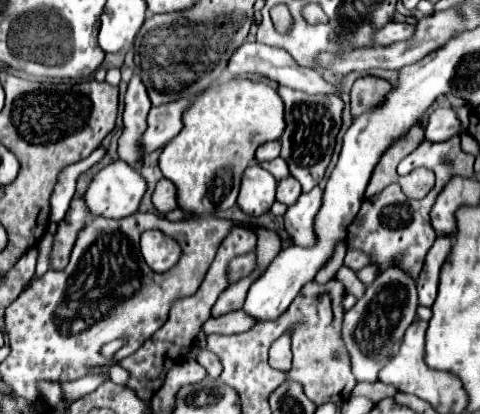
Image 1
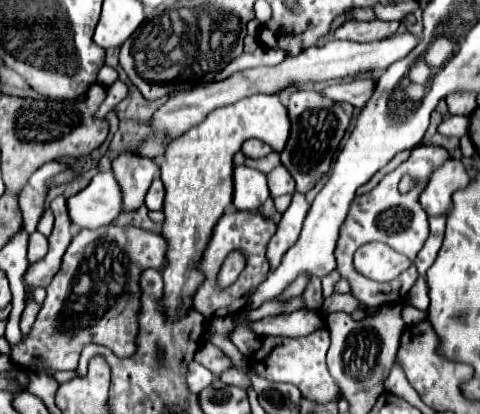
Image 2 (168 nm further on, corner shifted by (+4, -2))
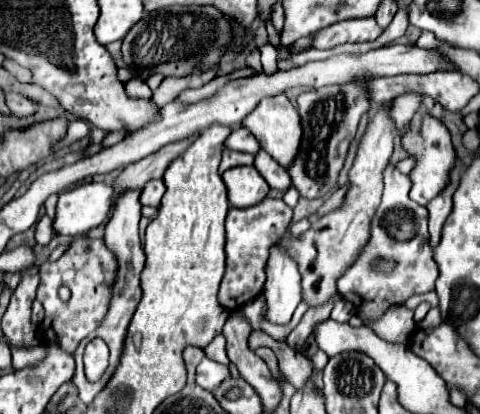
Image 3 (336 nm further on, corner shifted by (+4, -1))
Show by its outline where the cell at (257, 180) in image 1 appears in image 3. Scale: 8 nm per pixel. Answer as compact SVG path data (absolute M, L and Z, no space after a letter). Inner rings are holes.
M232 167L222 173L222 179L228 187L228 201L232 207L252 207L270 191L256 167Z

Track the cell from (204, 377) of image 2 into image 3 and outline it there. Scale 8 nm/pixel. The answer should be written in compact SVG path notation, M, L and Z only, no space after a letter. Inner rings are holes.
M204 357L196 369L196 383L208 391L214 391L226 377L228 377L228 367L208 357Z

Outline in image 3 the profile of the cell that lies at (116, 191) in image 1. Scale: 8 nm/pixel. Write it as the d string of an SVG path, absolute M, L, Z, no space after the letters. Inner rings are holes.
M100 181L84 183L60 193L56 219L52 225L54 231L58 235L76 237L102 225L110 215L112 197L114 187Z

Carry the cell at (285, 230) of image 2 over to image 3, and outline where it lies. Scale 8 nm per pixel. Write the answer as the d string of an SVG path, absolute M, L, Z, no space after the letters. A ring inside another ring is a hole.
M276 241L270 247L266 263L266 285L264 297L268 303L266 319L272 323L288 323L298 303L302 301L302 277L296 259Z

